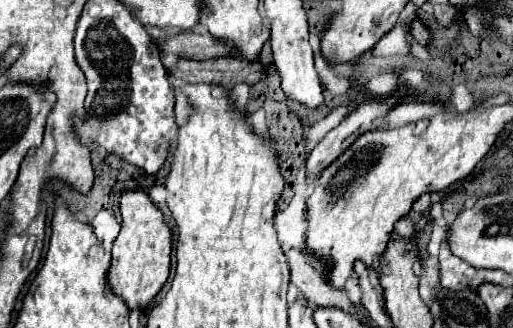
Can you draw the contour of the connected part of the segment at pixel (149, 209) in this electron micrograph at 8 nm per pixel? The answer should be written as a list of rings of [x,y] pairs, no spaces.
[[[128,190],[120,196],[122,228],[112,248],[112,266],[108,272],[110,288],[120,296],[130,310],[144,308],[164,286],[170,274],[172,228],[168,226],[162,210],[150,200],[146,192]]]

